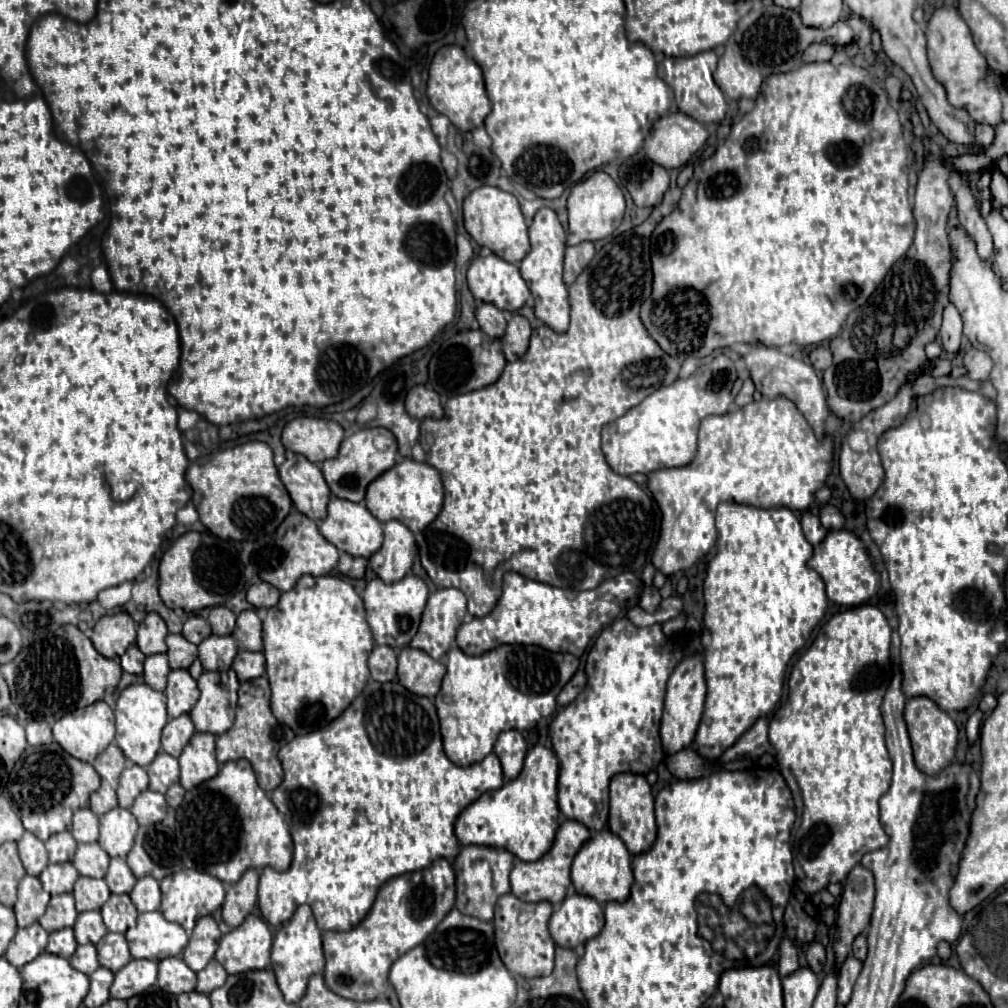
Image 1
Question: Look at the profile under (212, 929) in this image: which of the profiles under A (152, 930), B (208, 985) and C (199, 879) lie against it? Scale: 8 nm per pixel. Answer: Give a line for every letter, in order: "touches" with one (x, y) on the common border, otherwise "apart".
A: touches (184, 946)
B: touches (205, 965)
C: touches (196, 922)

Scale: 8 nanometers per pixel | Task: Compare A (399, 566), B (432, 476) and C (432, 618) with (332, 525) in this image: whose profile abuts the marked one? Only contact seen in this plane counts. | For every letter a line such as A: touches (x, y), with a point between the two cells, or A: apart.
A: touches (381, 541)
B: touches (372, 513)
C: apart

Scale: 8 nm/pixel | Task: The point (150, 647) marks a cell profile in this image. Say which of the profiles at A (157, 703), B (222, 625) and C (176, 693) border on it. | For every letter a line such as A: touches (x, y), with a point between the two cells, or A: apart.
A: apart
B: apart
C: apart

